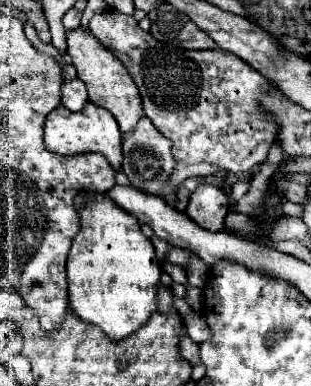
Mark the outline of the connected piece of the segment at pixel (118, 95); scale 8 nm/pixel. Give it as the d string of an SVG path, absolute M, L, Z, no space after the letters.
M83 26L67 32L67 52L73 60L73 66L77 68L77 78L87 86L89 100L101 108L107 108L115 116L123 134L131 132L139 122L139 118L143 116L143 106L137 86L127 68L107 48L103 48L97 42L97 38L89 34L89 30Z

